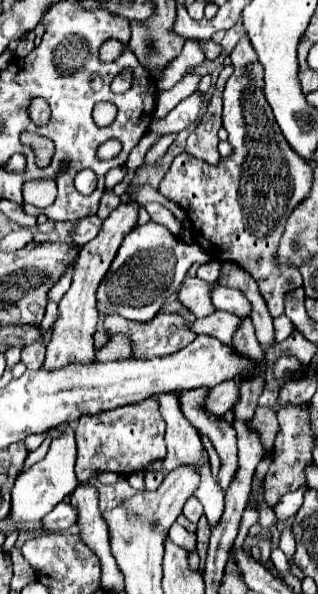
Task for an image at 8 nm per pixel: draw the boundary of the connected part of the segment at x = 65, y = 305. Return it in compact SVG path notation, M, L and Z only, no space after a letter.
M131 200L127 204L119 204L111 212L111 216L103 222L101 232L97 238L87 242L81 252L79 252L79 262L73 274L73 284L69 292L61 298L59 302L59 318L53 326L53 338L47 346L47 356L43 362L45 370L57 370L67 364L85 364L85 362L95 362L95 348L93 348L93 334L95 334L95 324L97 324L97 308L95 308L95 290L103 276L107 274L123 238L125 232L129 232L133 226L137 226L139 220L139 202Z

